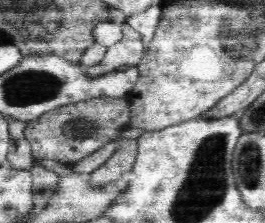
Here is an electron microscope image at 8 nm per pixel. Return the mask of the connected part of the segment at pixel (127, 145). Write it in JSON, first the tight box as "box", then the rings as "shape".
{"box":[89,136,138,186],"shape":[[[118,136],[114,141],[115,149],[109,155],[109,159],[89,175],[95,186],[103,186],[122,178],[123,174],[131,171],[135,163],[138,154],[138,139],[129,137],[121,139]]]}

